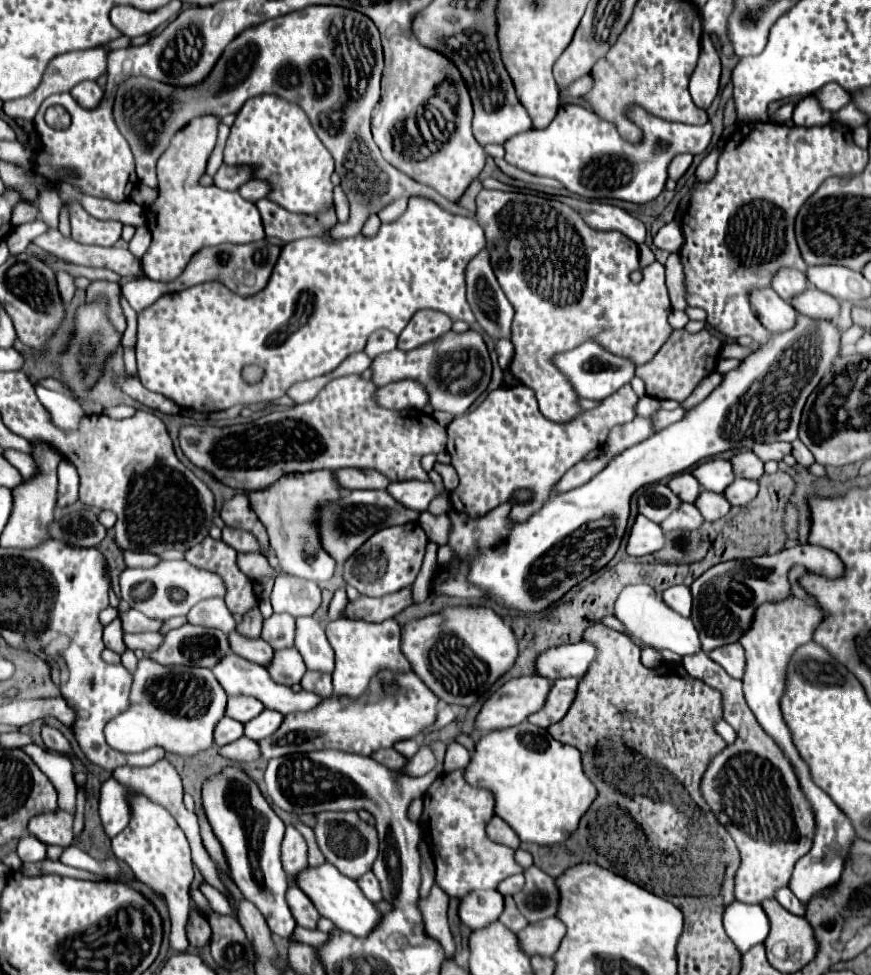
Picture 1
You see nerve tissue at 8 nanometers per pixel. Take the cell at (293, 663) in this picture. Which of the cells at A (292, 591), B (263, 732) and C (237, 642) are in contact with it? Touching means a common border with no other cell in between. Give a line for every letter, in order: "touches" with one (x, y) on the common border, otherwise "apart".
A: apart
B: apart
C: touches (273, 659)

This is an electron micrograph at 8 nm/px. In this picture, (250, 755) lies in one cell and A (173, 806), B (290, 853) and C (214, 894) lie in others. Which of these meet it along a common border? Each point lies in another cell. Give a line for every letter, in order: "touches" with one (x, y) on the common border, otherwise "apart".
A: apart
B: apart
C: apart

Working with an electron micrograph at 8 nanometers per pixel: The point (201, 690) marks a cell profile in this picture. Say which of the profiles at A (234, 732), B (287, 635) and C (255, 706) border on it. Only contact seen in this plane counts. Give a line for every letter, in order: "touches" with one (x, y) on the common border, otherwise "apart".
A: touches (214, 728)
B: apart
C: touches (225, 706)

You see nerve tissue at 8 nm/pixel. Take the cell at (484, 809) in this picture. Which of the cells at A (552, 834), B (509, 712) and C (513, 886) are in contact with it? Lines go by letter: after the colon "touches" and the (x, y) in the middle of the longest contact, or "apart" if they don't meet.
A: touches (481, 787)
B: apart
C: touches (506, 878)

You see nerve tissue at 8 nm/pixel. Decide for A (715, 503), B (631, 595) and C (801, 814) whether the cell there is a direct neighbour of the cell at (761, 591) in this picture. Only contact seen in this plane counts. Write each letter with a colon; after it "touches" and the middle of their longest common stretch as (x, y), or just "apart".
A: apart
B: touches (698, 633)
C: touches (720, 646)

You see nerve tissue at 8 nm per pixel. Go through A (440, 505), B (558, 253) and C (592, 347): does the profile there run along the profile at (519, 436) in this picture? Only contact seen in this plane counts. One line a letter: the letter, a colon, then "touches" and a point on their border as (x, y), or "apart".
A: touches (450, 500)
B: touches (540, 409)
C: touches (616, 391)

